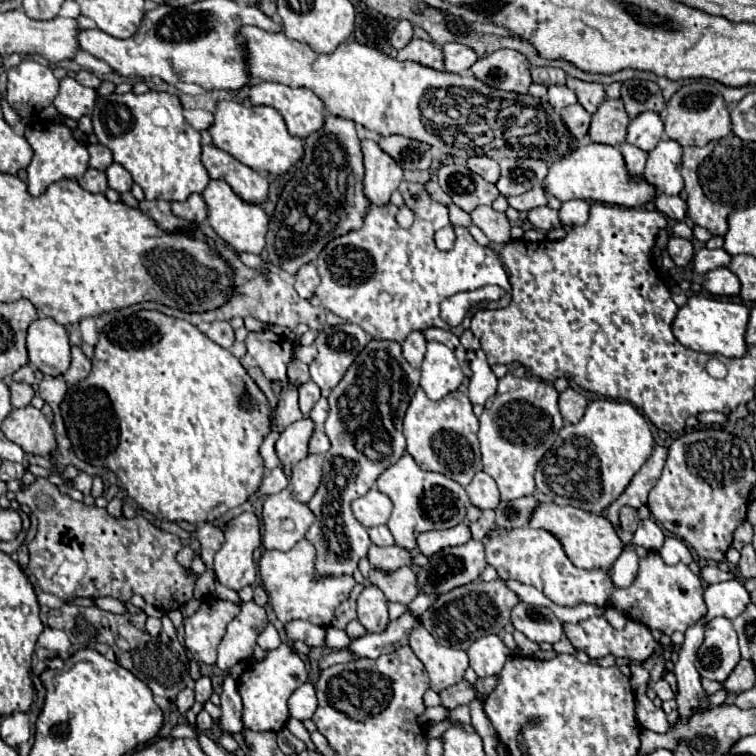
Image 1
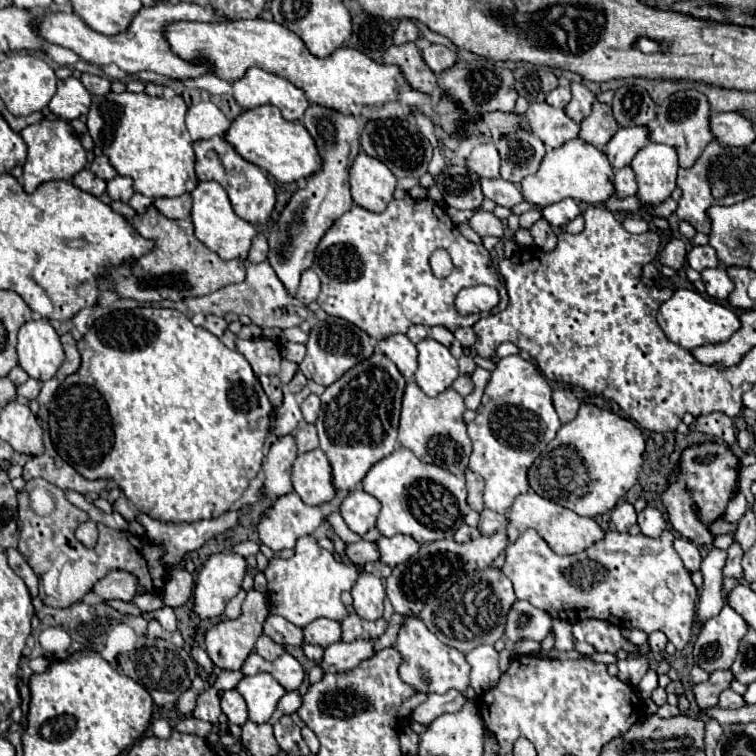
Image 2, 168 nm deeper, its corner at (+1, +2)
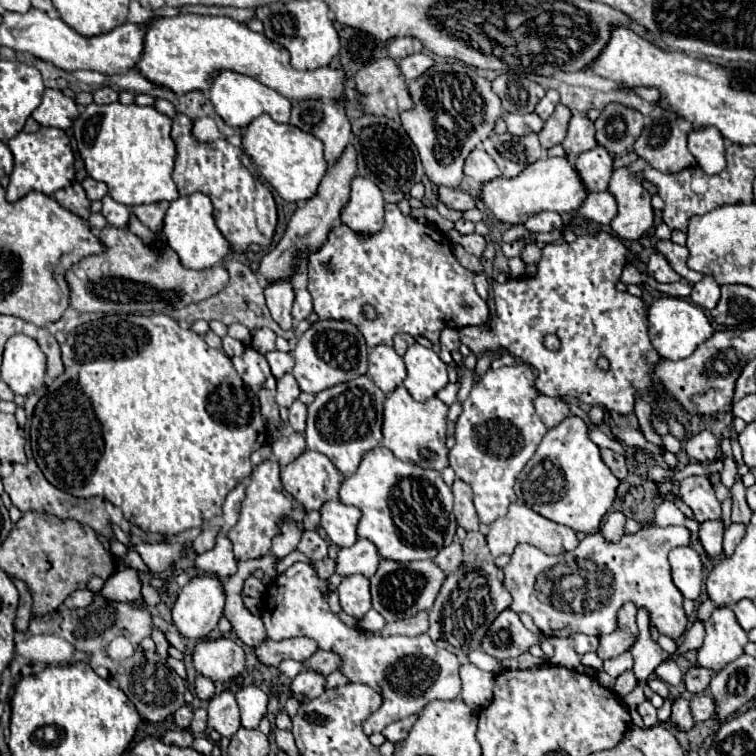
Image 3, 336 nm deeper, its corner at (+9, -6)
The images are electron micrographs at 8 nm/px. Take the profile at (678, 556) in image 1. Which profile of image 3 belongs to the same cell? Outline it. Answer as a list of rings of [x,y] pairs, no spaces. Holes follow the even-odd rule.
[[[674,548],[670,552],[670,566],[672,566],[672,582],[680,590],[684,598],[696,600],[702,592],[702,570],[704,562],[702,556],[690,548]]]

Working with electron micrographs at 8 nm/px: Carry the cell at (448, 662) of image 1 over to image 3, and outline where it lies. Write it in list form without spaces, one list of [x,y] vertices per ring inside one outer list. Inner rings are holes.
[[[296,562],[268,586],[260,606],[260,618],[270,640],[286,640],[306,636],[316,640],[318,650],[332,650],[340,656],[340,672],[352,684],[380,688],[382,706],[366,718],[364,732],[370,736],[382,732],[388,724],[418,714],[432,700],[454,700],[460,696],[460,660],[436,646],[428,634],[420,636],[380,636],[364,634],[360,628],[348,628],[328,606],[328,584],[316,578],[306,562]]]

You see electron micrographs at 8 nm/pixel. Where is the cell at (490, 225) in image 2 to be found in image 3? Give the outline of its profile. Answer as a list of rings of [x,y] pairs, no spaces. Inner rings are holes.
[[[452,230],[452,232],[448,232],[448,236],[450,236],[450,240],[452,242],[456,242],[456,244],[460,244],[466,252],[470,252],[470,254],[474,254],[474,256],[482,256],[482,252],[484,252],[484,246],[486,246],[486,240],[482,238],[482,236],[478,236],[478,234],[468,234],[468,236],[460,236],[456,230]]]

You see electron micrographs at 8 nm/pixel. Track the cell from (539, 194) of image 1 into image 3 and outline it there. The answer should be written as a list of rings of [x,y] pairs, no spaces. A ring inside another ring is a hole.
[[[440,186],[436,190],[436,198],[440,202],[444,202],[448,208],[458,210],[458,212],[464,212],[464,210],[470,210],[476,206],[476,200],[470,194],[466,194],[464,190],[452,190],[452,188]]]

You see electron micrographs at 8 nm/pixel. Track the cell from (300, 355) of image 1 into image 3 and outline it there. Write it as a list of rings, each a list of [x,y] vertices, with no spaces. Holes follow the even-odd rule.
[[[274,350],[274,352],[266,352],[264,358],[268,360],[274,378],[282,378],[282,376],[284,376],[286,372],[290,372],[292,366],[294,366],[294,358],[292,358],[292,354],[288,354],[288,352],[278,352],[278,350]]]

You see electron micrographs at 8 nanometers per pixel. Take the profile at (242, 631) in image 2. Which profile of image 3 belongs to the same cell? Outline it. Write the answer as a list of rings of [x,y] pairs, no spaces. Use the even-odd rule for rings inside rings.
[[[228,638],[204,640],[194,650],[194,668],[212,682],[228,682],[244,672],[244,650]]]

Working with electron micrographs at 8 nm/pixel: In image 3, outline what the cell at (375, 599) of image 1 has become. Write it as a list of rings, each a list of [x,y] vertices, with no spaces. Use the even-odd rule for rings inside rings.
[[[362,574],[346,576],[336,594],[340,596],[342,610],[358,620],[370,610],[370,580]]]

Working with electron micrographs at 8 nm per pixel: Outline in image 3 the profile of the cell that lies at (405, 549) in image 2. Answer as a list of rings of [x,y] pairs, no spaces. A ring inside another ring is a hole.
[[[356,540],[354,546],[342,548],[338,552],[338,556],[334,558],[336,574],[340,574],[340,576],[364,574],[366,578],[372,578],[380,560],[382,558],[376,554],[376,546],[372,546],[372,542]]]

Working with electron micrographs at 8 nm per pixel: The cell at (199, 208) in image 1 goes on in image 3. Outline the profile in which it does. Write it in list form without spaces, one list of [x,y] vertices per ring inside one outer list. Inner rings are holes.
[[[156,202],[156,204],[148,204],[148,206],[134,206],[132,214],[150,230],[160,232],[162,220],[164,220],[164,210],[168,208],[168,202]]]

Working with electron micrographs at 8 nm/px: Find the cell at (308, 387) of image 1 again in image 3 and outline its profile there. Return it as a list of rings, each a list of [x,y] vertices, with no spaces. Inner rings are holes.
[[[290,372],[284,374],[284,376],[278,380],[278,386],[276,386],[276,402],[278,402],[278,406],[288,408],[298,396],[300,396],[298,382],[294,380],[294,376],[292,376]]]

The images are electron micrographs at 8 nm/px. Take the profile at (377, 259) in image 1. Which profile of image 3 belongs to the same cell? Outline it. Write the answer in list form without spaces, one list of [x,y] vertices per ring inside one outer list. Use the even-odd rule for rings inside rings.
[[[386,204],[386,226],[380,234],[360,238],[348,230],[348,226],[340,224],[328,236],[328,242],[312,254],[312,262],[308,268],[308,292],[314,302],[314,312],[320,320],[348,320],[358,326],[366,344],[370,348],[378,344],[392,344],[392,336],[398,332],[406,332],[414,338],[428,338],[432,344],[438,344],[438,336],[444,328],[464,328],[472,324],[484,324],[490,316],[488,304],[482,302],[474,288],[474,274],[460,266],[456,256],[452,254],[450,242],[444,234],[430,226],[420,224],[400,212],[396,204]],[[372,304],[378,312],[376,320],[366,320],[362,314],[362,306]]]

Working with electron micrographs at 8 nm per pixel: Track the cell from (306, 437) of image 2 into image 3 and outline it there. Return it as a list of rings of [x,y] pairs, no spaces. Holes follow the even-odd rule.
[[[298,432],[280,434],[280,436],[272,442],[272,454],[276,456],[280,468],[288,466],[288,464],[290,464],[292,460],[296,460],[304,450],[306,450],[306,442],[304,442],[302,434],[298,434]]]

